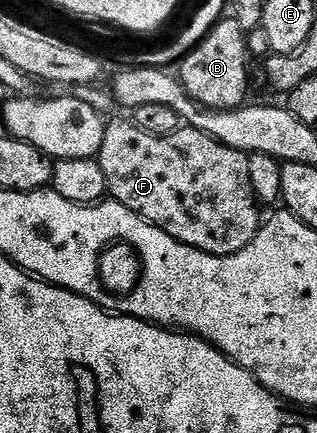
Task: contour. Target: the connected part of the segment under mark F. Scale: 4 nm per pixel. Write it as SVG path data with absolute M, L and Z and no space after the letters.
M127 119L115 120L112 124L110 121L104 127L97 159L105 173L110 199L165 230L165 234L185 246L193 246L209 255L227 256L237 254L237 250L245 250L261 227L261 204L249 182L247 157L248 153L225 146L196 128L181 126L168 136L154 136L145 134L145 130Z

